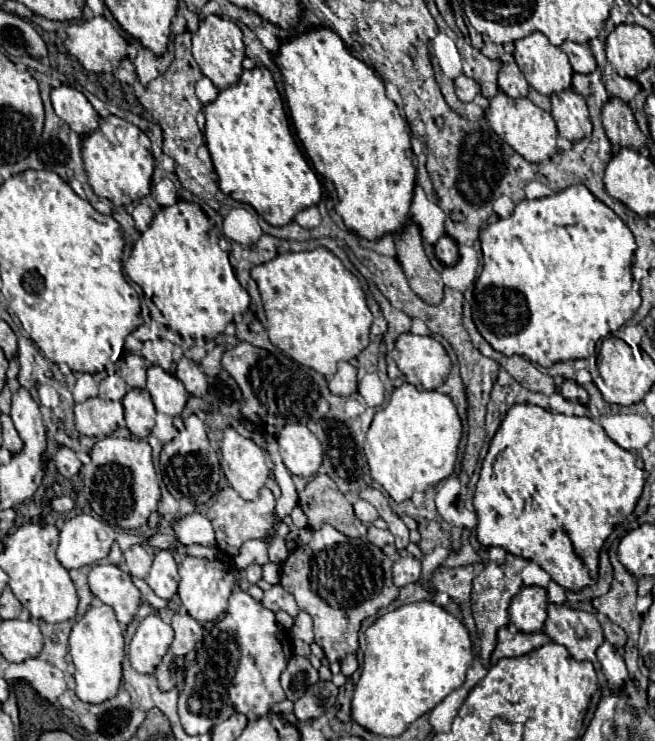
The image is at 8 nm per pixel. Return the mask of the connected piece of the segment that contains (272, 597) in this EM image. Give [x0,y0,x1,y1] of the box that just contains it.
[261,584,299,616]

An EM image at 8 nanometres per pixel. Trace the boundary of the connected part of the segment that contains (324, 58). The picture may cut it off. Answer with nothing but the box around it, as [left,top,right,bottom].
[271,28,415,240]

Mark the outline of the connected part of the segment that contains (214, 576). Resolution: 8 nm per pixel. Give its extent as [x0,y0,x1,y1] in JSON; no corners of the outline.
[179,556,235,622]

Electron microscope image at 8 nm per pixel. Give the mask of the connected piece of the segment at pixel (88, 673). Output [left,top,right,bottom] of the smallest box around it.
[69,606,123,704]

